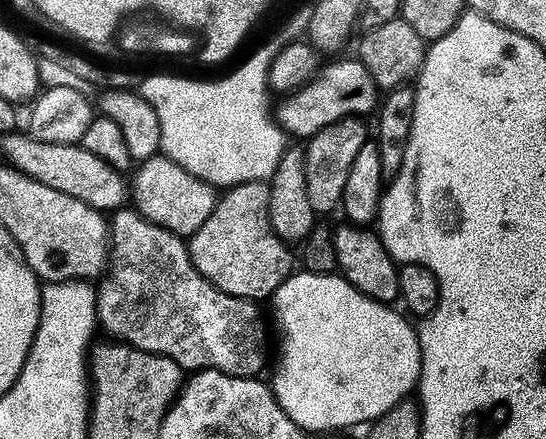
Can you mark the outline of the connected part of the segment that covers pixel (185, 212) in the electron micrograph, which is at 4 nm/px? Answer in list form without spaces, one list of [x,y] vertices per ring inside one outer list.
[[[164,154],[141,161],[133,172],[132,204],[148,222],[174,232],[178,237],[189,238],[196,230],[200,230],[200,226],[204,226],[208,214],[212,214],[216,203],[215,185],[196,178],[196,174],[184,170]]]

